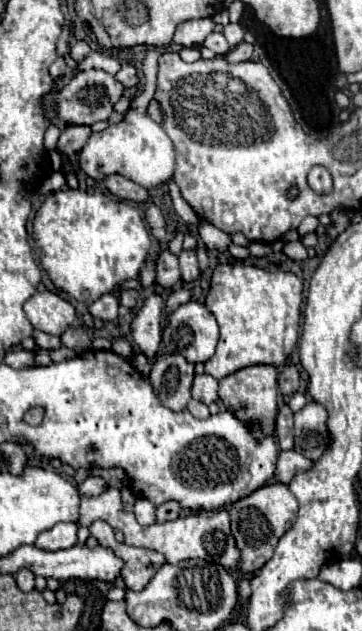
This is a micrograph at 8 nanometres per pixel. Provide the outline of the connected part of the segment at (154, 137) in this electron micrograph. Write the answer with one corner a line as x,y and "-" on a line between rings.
148,50
148,56
142,66
142,72
146,78
144,92
132,100
130,110
126,112
122,122
112,124
106,130
90,136
86,146
80,150
78,164
80,164
80,170
86,172
94,180
104,180
110,174
120,174
120,176
144,186
146,190
154,190
166,182
169,185
173,207
177,215
187,224
198,225
200,218
183,199
173,179
174,146
172,146
172,140
168,138
164,128
148,116
148,104
150,104
150,100
154,96
154,88
156,88
158,58
160,58
160,50

